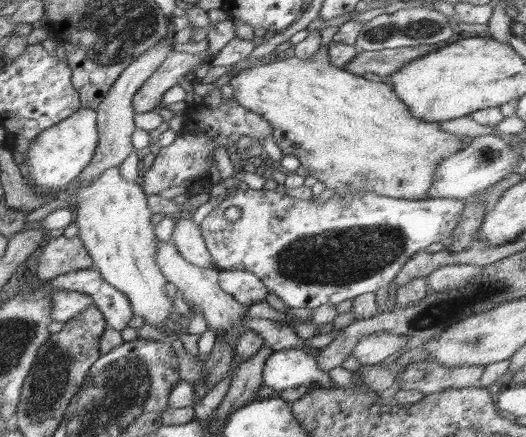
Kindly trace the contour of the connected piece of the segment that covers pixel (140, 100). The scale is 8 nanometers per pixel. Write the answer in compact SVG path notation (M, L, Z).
M173 49L169 56L161 62L161 66L151 77L137 90L133 96L133 109L136 113L154 111L161 105L163 95L167 89L175 87L177 83L189 72L196 69L201 63L209 61L207 50L199 54L189 54Z

